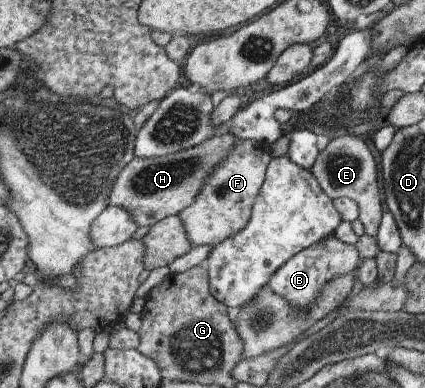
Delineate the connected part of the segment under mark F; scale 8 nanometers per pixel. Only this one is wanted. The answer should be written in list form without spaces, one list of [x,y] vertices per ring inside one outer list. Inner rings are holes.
[[[237,139],[234,142],[226,159],[222,159],[206,177],[194,202],[177,214],[193,247],[216,246],[246,226],[272,160],[271,150],[269,143],[261,141]]]

